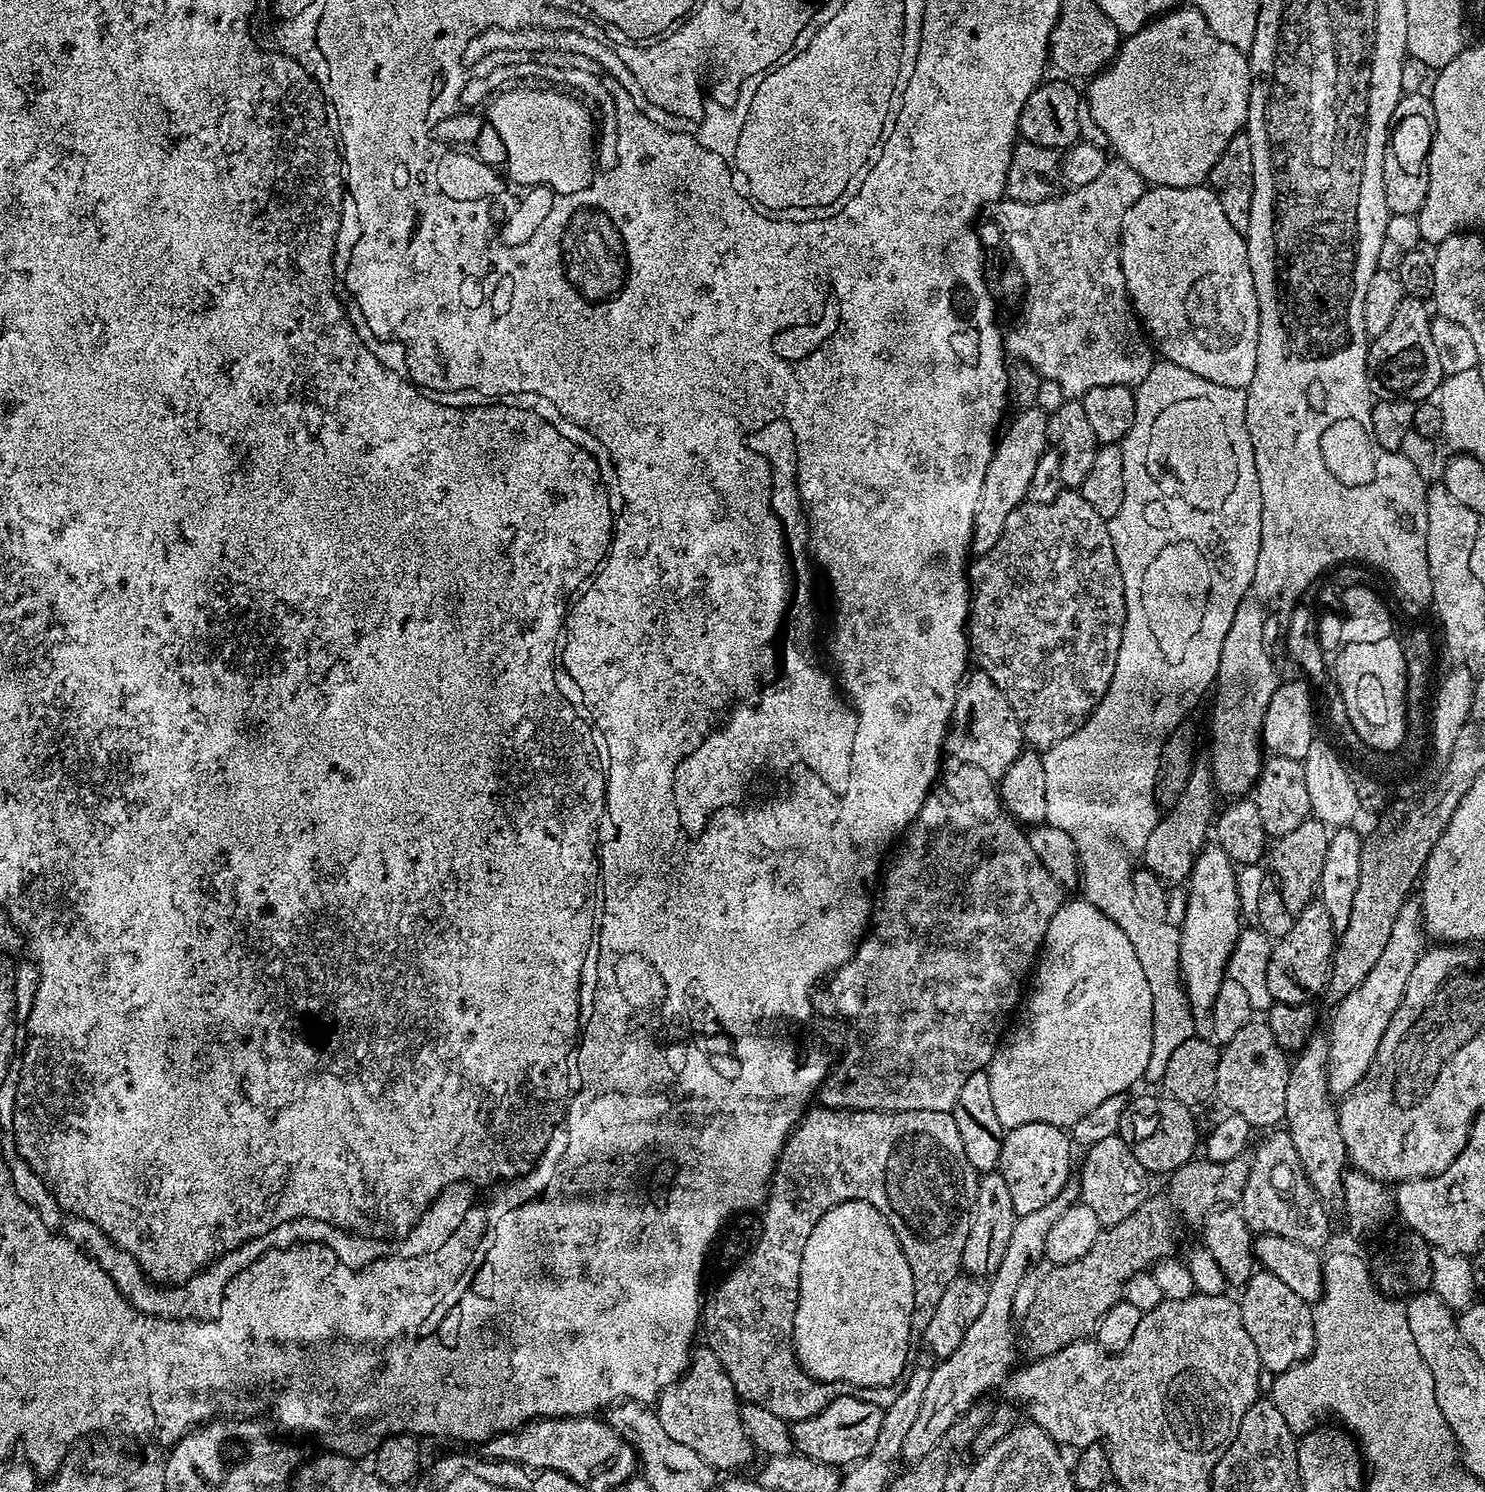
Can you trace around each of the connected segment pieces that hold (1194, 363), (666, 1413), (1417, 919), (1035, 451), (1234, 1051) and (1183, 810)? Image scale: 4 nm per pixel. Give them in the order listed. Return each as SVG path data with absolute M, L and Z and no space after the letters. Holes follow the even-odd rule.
M1193 186L1190 188L1157 188L1149 187L1134 202L1124 214L1124 221L1120 227L1120 265L1124 275L1124 287L1128 293L1131 307L1135 308L1140 323L1155 351L1163 359L1174 362L1194 374L1198 378L1206 378L1210 382L1218 382L1218 386L1247 389L1254 378L1254 370L1258 366L1258 326L1260 325L1260 311L1258 310L1258 294L1254 290L1254 278L1250 274L1248 261L1248 241L1230 221L1222 210L1222 202L1218 202L1216 193L1207 186Z
M700 1346L693 1351L691 1363L687 1372L676 1381L672 1387L661 1392L660 1399L655 1405L654 1411L658 1422L662 1422L662 1430L674 1438L674 1442L682 1442L682 1446L690 1446L698 1458L702 1458L712 1469L719 1470L724 1474L732 1474L735 1468L744 1468L754 1457L754 1449L748 1436L744 1432L744 1427L740 1421L741 1401L734 1390L734 1382L726 1374L726 1370L718 1362L718 1354L706 1346Z
M1405 902L1394 922L1390 942L1386 942L1386 950L1382 950L1374 970L1370 970L1366 982L1359 984L1352 993L1339 1001L1337 1008L1340 1009L1332 1020L1329 1043L1328 1078L1332 1094L1351 1092L1368 1073L1368 1067L1378 1054L1382 1034L1390 1026L1404 998L1410 974L1425 951L1424 940L1426 936L1422 931L1422 913L1415 903Z
M1033 407L1017 411L1012 425L1003 429L998 443L992 453L992 461L986 470L986 482L982 486L982 498L974 514L972 527L971 551L976 556L990 554L1004 529L1010 510L1025 503L1030 490L1030 478L1034 478L1034 470L1044 452L1049 451L1048 442L1048 413Z
M1266 1022L1247 1024L1223 1045L1216 1071L1217 1101L1225 1104L1234 1116L1246 1118L1253 1129L1272 1130L1285 1119L1286 1092L1290 1071L1289 1053L1274 1038ZM1278 1123L1279 1124L1276 1124Z
M1204 762L1197 763L1190 774L1190 782L1186 782L1182 798L1178 798L1176 805L1157 819L1150 838L1146 838L1146 846L1142 853L1143 867L1164 884L1180 886L1191 877L1194 862L1210 840L1210 829L1214 824L1212 796L1214 797L1214 785L1211 767Z

